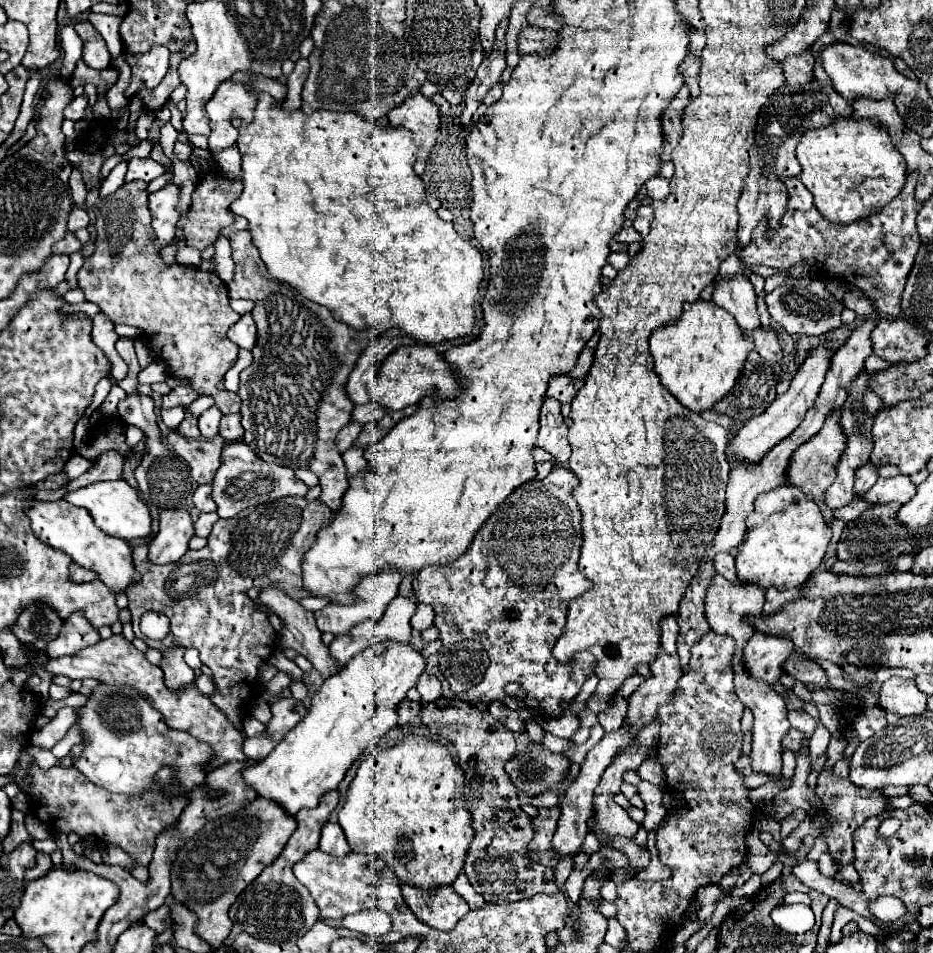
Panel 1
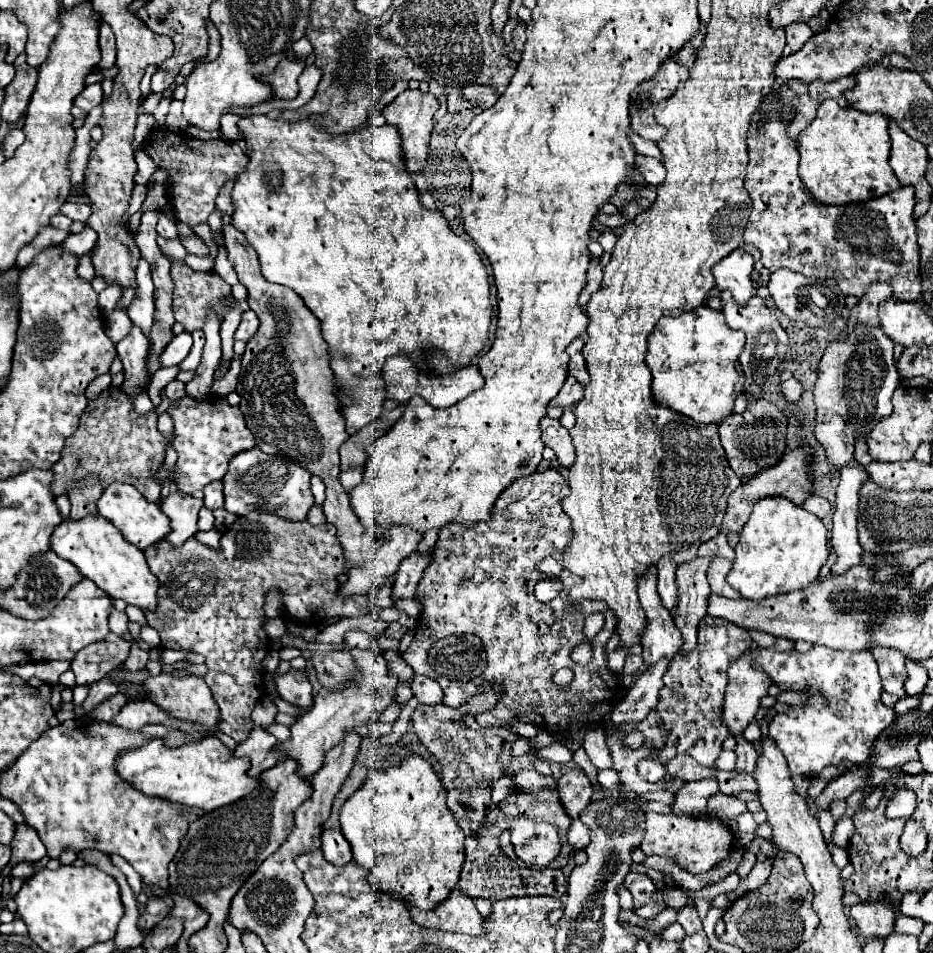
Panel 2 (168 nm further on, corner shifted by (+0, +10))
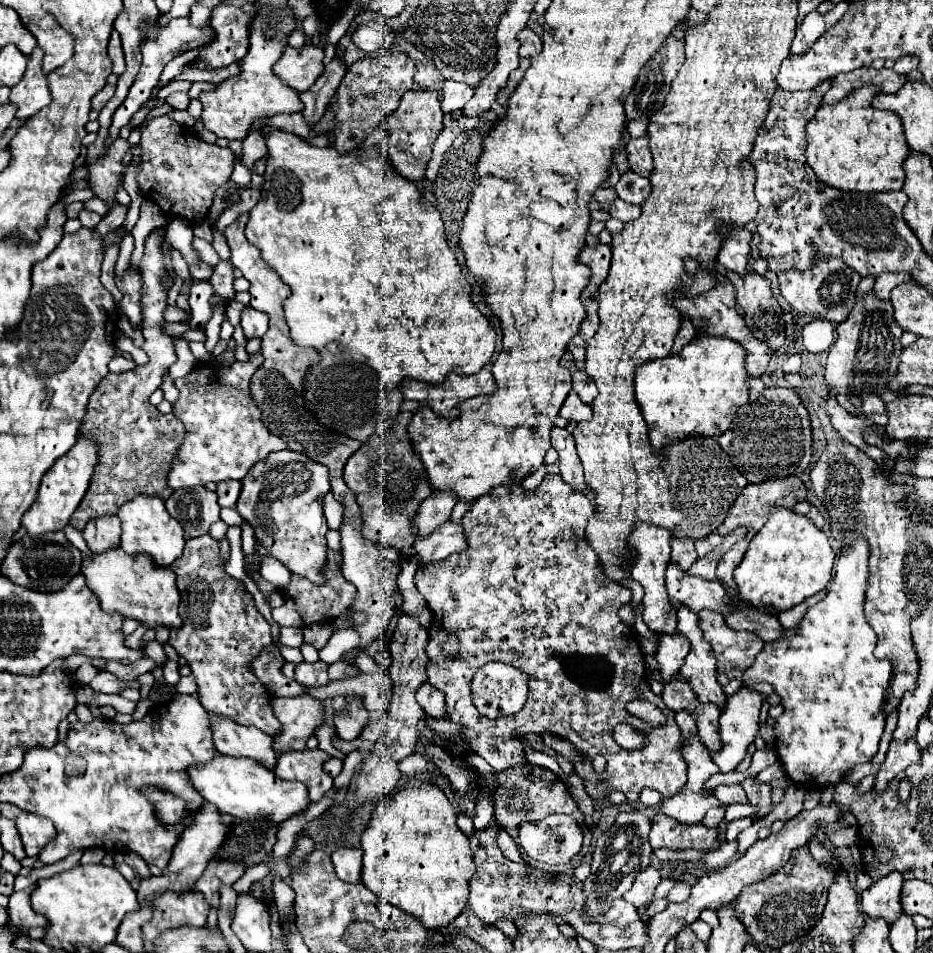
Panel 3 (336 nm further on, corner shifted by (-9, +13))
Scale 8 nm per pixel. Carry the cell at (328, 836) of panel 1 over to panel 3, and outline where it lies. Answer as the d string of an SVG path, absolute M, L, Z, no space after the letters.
M338 848L332 854L332 862L336 868L336 876L340 880L358 882L362 874L362 850L360 848Z

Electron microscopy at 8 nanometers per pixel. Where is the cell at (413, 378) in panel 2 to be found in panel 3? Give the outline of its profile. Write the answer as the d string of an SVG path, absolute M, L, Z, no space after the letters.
M482 368L482 372L465 377L452 372L439 386L422 388L420 382L410 380L410 384L404 384L400 390L402 390L404 398L408 398L408 400L428 402L434 406L436 414L456 418L460 402L464 402L472 396L478 396L478 394L492 394L492 392L496 392L496 388L498 386L496 386L496 380L492 378L492 372Z

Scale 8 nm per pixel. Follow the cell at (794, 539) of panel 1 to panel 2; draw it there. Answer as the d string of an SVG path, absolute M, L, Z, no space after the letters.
M767 497L755 503L735 553L737 557L727 575L727 583L739 591L743 599L763 599L807 589L829 557L827 529L819 517L799 505L791 505L791 501L783 501L781 497Z

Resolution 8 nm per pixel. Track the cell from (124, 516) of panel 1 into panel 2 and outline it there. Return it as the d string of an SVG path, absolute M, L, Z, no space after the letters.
M127 483L109 485L109 487L103 491L103 495L101 495L97 507L99 507L99 513L101 513L107 521L111 521L111 523L123 533L123 537L125 537L129 543L133 543L133 545L139 547L141 551L145 551L147 547L159 543L161 539L165 539L165 537L171 533L167 515L161 513L161 509L159 509L157 503L149 503L133 485L127 485Z

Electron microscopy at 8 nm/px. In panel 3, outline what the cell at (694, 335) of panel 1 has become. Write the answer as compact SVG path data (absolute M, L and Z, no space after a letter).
M692 338L678 354L670 354L666 358L652 360L650 364L642 364L636 370L636 402L644 414L648 424L648 436L656 450L666 446L668 442L676 442L690 434L696 436L720 436L728 430L730 422L736 416L736 410L748 402L748 372L744 370L746 350L740 342L728 342L728 338Z

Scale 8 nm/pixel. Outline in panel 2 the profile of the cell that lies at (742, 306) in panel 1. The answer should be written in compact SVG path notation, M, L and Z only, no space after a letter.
M735 249L729 253L723 261L713 265L713 275L717 281L717 287L723 291L731 291L735 301L741 305L747 303L747 299L755 293L751 285L751 271L753 271L753 257L745 249Z

